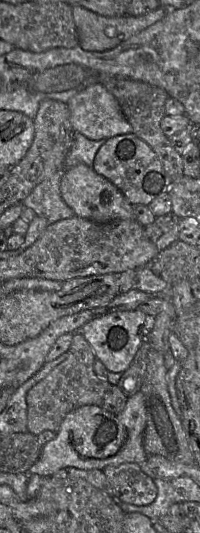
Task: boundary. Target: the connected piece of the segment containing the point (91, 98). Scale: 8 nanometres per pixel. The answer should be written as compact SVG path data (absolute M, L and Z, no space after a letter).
M101 83L93 84L77 93L67 105L74 131L90 140L132 133L132 127L117 100Z

